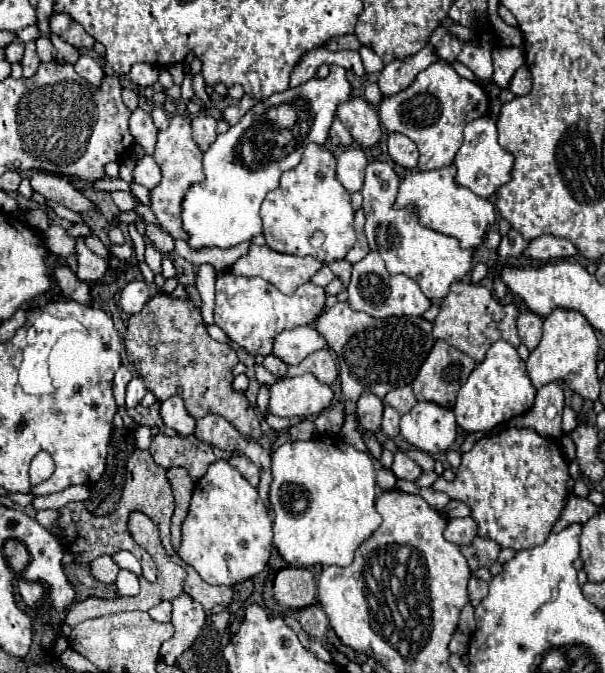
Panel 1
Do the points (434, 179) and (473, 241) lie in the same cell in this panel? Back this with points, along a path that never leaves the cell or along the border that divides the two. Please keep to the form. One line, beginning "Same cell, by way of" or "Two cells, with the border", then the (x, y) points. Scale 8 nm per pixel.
Same cell, by way of (449, 213)

